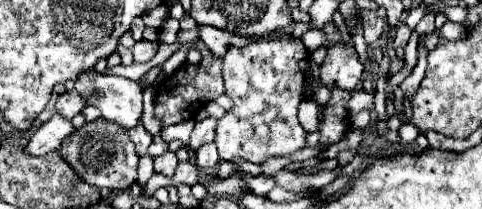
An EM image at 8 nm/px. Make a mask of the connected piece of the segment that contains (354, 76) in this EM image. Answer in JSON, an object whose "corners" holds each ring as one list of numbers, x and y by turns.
{"corners":[[334,46,328,50,320,68,320,82,326,88,338,88,354,92,362,80,364,66,352,46]]}

